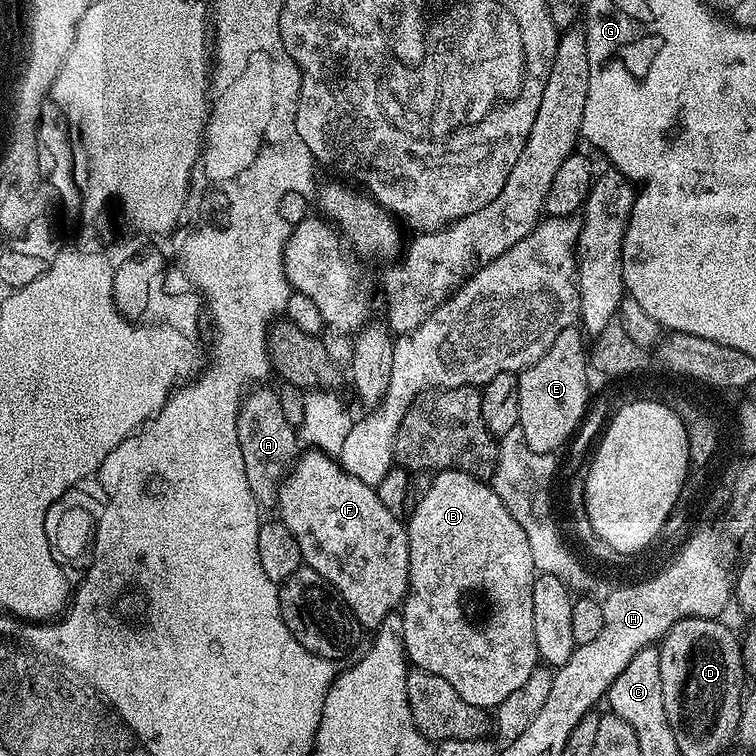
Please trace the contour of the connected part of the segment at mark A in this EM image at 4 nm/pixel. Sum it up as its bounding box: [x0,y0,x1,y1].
[236,386,298,510]

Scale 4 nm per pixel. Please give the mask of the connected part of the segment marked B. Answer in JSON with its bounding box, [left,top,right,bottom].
[398,472,540,710]

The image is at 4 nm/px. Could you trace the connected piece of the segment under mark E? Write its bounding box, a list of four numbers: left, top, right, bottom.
[518,327,590,454]

